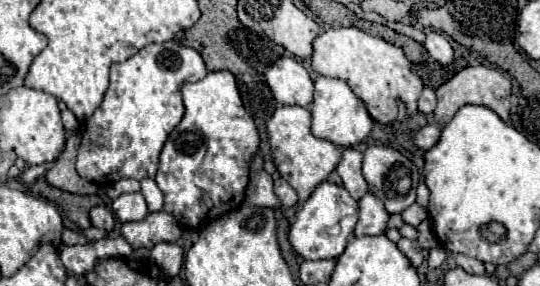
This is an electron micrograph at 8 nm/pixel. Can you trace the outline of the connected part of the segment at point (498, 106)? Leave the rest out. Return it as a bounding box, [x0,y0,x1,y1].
[433,67,511,125]

